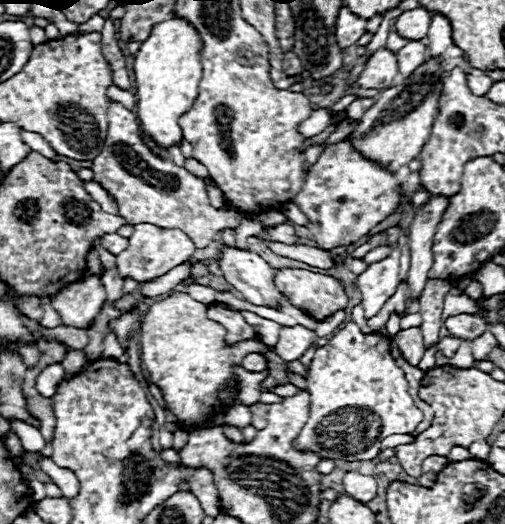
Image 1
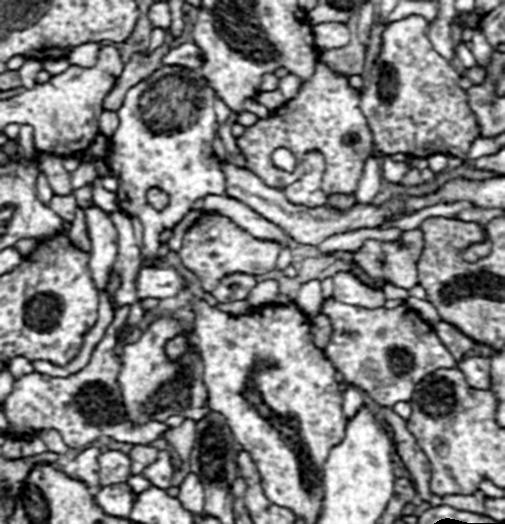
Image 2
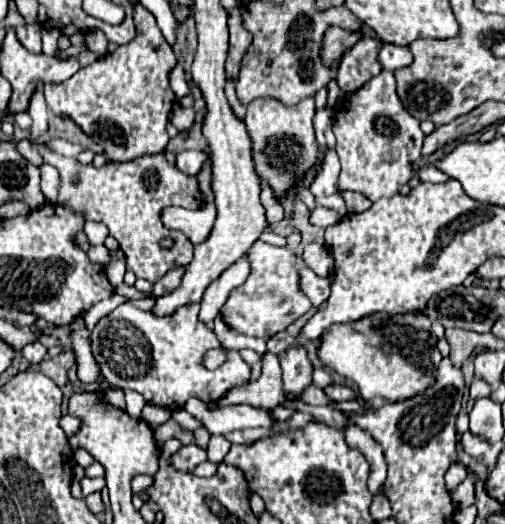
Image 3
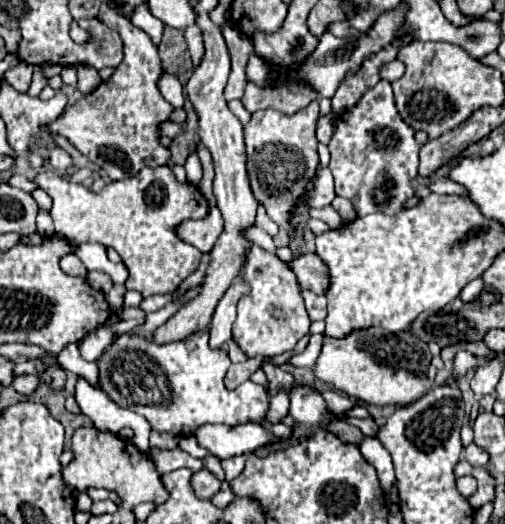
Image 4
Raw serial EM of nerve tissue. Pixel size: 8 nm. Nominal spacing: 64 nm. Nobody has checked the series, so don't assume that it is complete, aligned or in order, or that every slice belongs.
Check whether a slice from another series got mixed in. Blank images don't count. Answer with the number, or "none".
none

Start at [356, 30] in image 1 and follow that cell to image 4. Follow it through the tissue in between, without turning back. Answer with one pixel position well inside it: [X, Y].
[497, 340]

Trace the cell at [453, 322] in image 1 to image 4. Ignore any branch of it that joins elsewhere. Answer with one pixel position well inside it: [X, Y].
[233, 467]

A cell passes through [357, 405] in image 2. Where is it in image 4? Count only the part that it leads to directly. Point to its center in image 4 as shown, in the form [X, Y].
[447, 186]

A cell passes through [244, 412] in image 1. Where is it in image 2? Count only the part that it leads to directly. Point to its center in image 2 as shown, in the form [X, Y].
[289, 85]

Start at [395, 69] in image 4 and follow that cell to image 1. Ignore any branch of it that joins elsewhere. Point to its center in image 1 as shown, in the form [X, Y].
[36, 141]

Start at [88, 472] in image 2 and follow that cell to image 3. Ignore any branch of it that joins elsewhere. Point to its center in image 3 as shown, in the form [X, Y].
[475, 448]

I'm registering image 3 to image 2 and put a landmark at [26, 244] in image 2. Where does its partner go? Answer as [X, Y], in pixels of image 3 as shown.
[253, 495]

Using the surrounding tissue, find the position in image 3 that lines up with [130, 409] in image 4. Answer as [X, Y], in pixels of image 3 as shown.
[123, 381]

